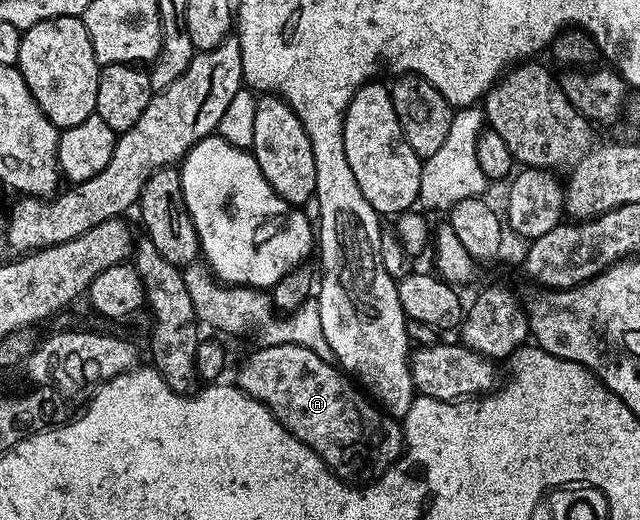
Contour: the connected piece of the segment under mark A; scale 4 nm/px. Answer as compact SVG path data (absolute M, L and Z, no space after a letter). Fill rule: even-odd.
M261 345L257 350L246 359L241 365L241 370L235 378L237 388L242 389L247 395L251 395L251 399L255 399L259 403L263 403L275 415L277 422L284 427L293 437L301 440L311 451L315 451L315 455L321 457L321 461L328 469L333 470L343 481L350 483L368 483L377 480L381 474L389 470L389 466L394 461L400 459L405 448L405 435L400 424L395 423L394 418L386 415L336 364L319 359L319 355L315 355L315 351L307 351L307 347L299 347L298 345Z

